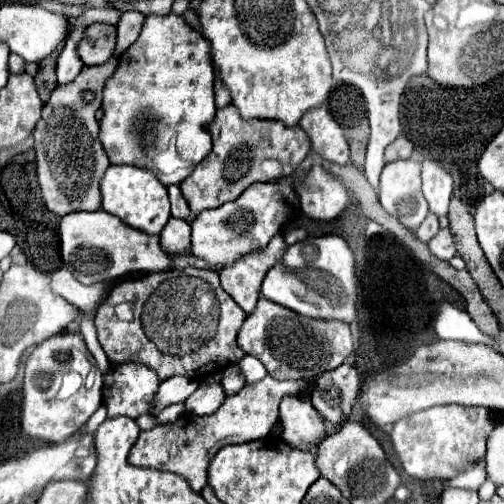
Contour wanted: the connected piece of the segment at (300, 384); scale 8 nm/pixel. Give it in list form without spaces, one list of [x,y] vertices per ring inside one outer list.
[[[266,376],[258,384],[244,386],[238,394],[228,396],[224,404],[210,416],[196,416],[186,412],[180,420],[164,426],[156,426],[152,430],[140,432],[136,444],[128,454],[128,464],[142,468],[168,470],[182,476],[194,492],[200,492],[206,486],[206,470],[212,456],[226,444],[244,444],[252,440],[266,438],[270,428],[278,420],[278,404],[286,394],[304,392],[304,380],[274,380]]]

